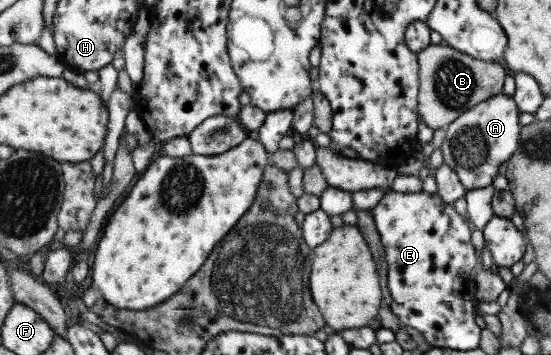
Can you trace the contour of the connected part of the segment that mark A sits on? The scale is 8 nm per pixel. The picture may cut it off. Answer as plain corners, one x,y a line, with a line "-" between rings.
497,93
487,101
475,105
446,128
447,135
442,147
443,163
455,169
468,190
489,187
499,171
499,165
512,157
519,147
521,126
519,107
512,97

